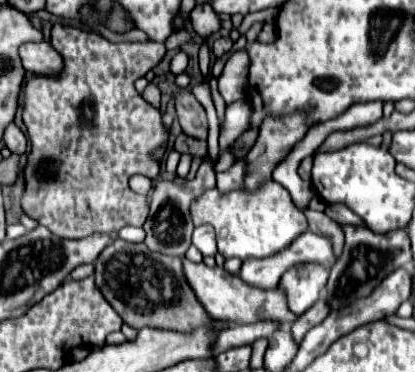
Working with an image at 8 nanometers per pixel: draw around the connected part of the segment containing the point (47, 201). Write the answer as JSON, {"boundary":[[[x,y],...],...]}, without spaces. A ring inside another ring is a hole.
{"boundary":[[[54,24],[52,26],[50,42],[64,56],[64,70],[58,76],[32,76],[32,78],[28,78],[26,88],[24,88],[24,116],[22,118],[24,118],[26,130],[28,130],[28,138],[30,138],[30,152],[28,152],[28,164],[24,166],[26,192],[22,196],[22,208],[30,218],[38,220],[38,224],[46,226],[58,238],[74,238],[74,240],[78,240],[78,238],[86,238],[86,236],[96,234],[96,232],[106,232],[110,236],[116,236],[118,230],[124,228],[124,226],[142,226],[146,222],[146,218],[148,218],[148,198],[136,196],[128,188],[128,180],[134,174],[146,174],[148,178],[158,176],[160,164],[150,158],[150,152],[168,142],[168,132],[162,126],[160,112],[156,108],[152,108],[136,92],[134,80],[146,76],[146,72],[152,70],[164,58],[166,48],[160,42],[118,42],[118,44],[114,44],[114,42],[106,40],[104,36],[100,36],[96,32],[86,32],[86,30],[80,30],[80,28],[74,28],[74,26],[64,26],[64,24]]]}

